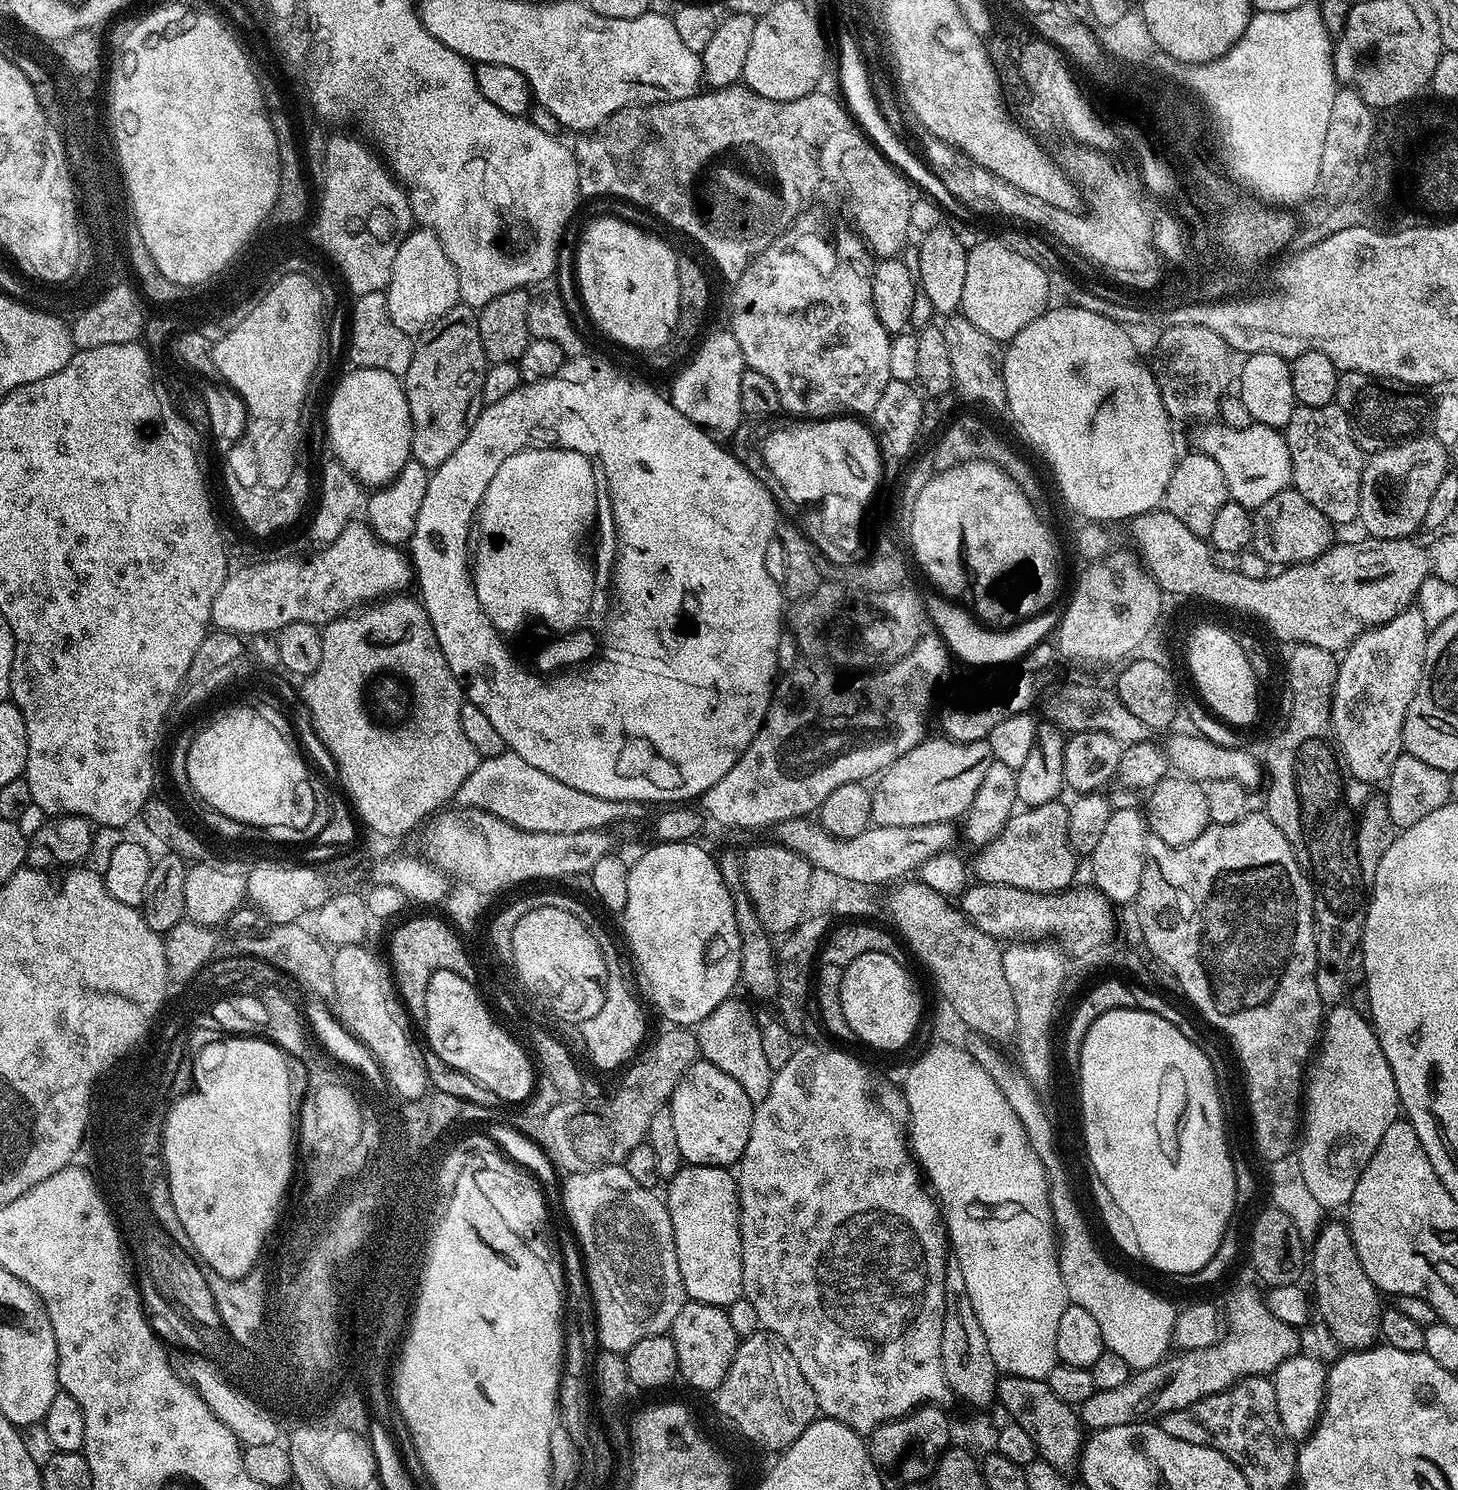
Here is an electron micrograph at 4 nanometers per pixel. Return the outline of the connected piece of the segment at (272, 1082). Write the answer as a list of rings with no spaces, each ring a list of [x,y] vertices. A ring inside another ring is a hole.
[[[240,1035],[220,1038],[195,1055],[192,1085],[199,1086],[200,1092],[195,1094],[185,1093],[183,1099],[175,1103],[175,1110],[169,1111],[165,1115],[163,1124],[163,1169],[168,1177],[168,1189],[170,1190],[172,1205],[178,1214],[178,1222],[182,1222],[182,1230],[186,1230],[186,1238],[190,1238],[190,1242],[198,1254],[205,1260],[206,1266],[210,1266],[222,1277],[238,1274],[244,1268],[248,1269],[250,1254],[255,1254],[256,1247],[258,1247],[257,1234],[260,1228],[266,1226],[266,1222],[269,1221],[271,1209],[274,1207],[274,1198],[279,1197],[279,1187],[284,1177],[284,1171],[288,1166],[289,1139],[294,1134],[294,1099],[290,1094],[289,1079],[286,1078],[287,1055],[271,1039],[251,1040],[248,1036]]]

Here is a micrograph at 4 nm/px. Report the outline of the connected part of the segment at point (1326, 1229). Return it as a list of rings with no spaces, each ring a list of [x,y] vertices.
[[[1325,1223],[1316,1238],[1310,1244],[1310,1276],[1312,1272],[1312,1288],[1314,1308],[1320,1311],[1328,1332],[1341,1344],[1341,1349],[1355,1350],[1371,1348],[1381,1339],[1380,1314],[1382,1311],[1381,1293],[1366,1278],[1366,1270],[1362,1270],[1362,1262],[1358,1262],[1358,1254],[1354,1250],[1352,1236],[1348,1232],[1347,1223]]]

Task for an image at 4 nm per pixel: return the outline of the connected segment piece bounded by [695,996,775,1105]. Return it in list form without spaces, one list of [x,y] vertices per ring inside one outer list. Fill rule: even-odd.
[[[731,996],[716,1006],[695,1029],[700,1056],[734,1078],[753,1105],[766,1098],[775,1076],[763,1053],[761,1027],[749,1004],[738,996]]]

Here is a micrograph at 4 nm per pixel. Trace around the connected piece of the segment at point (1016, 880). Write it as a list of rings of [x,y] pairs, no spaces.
[[[1051,800],[1042,806],[1025,807],[1017,811],[1006,822],[1000,836],[976,852],[974,876],[982,884],[1005,884],[1021,888],[1027,892],[1062,892],[1073,887],[1076,876],[1078,853],[1072,849],[1068,837],[1068,804],[1060,800]]]

